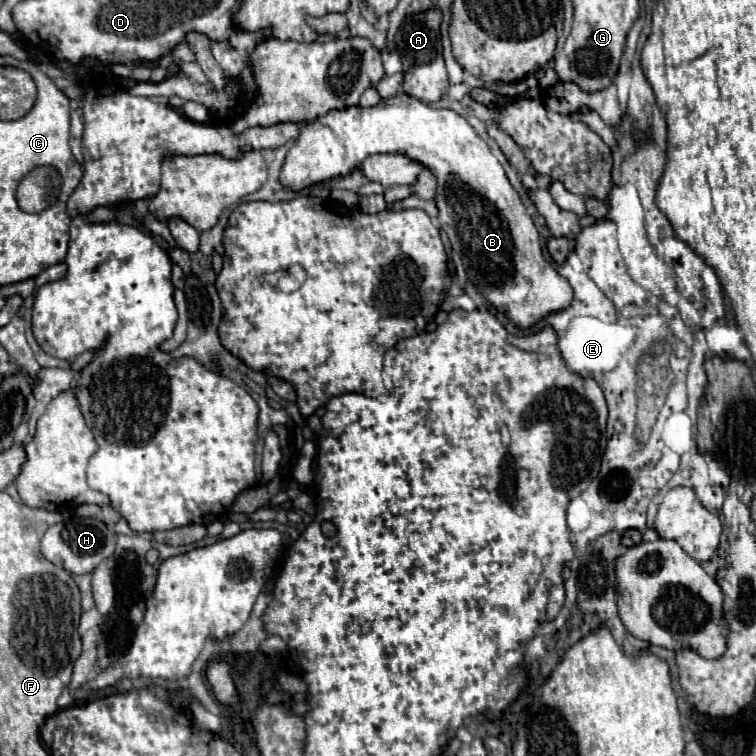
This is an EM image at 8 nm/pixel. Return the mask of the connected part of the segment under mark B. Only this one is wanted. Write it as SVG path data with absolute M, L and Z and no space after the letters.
M398 93L390 99L382 99L374 107L350 107L344 111L330 111L328 115L316 117L308 121L300 129L300 137L294 147L288 151L286 161L280 171L280 183L290 191L302 191L306 187L330 181L338 175L346 177L360 169L364 159L374 153L396 153L412 157L428 167L438 179L436 205L440 209L440 225L448 233L452 249L462 255L464 269L468 279L480 289L480 293L500 311L504 311L518 327L528 329L536 321L544 317L544 313L562 311L572 301L572 287L558 271L544 259L540 247L540 235L534 227L530 215L526 215L524 205L510 185L502 165L492 155L490 147L478 133L470 127L470 123L450 109L432 109L416 97L406 93Z

